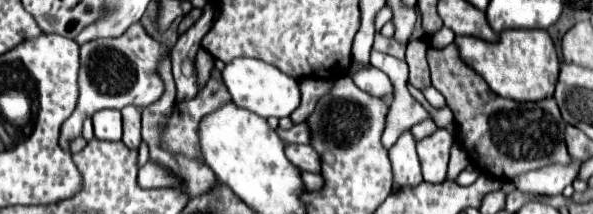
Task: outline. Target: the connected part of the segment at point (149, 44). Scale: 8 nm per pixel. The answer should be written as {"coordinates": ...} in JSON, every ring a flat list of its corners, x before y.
{"coordinates":[[133,23,121,37,95,39,79,49,79,99,73,115,61,127,59,145,69,151,69,141,81,135,83,121,101,109,123,109,127,105,147,107,163,93,163,81,155,73,159,57,167,55,167,47,145,33,141,23]]}

